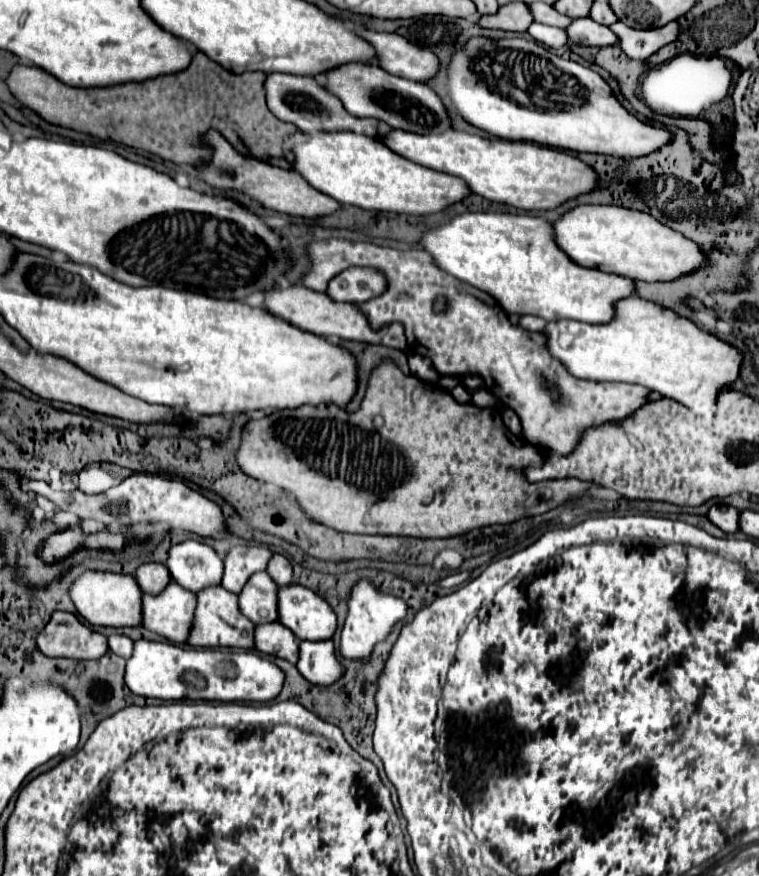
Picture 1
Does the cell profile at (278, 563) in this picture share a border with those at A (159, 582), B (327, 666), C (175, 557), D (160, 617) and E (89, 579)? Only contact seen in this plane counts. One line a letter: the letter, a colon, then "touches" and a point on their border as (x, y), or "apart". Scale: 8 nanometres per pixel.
A: apart
B: apart
C: apart
D: apart
E: apart

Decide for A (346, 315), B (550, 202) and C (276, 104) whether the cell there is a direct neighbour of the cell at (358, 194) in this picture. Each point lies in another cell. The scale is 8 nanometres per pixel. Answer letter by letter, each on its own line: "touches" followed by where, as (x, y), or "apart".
A: apart
B: touches (427, 166)
C: touches (341, 130)

